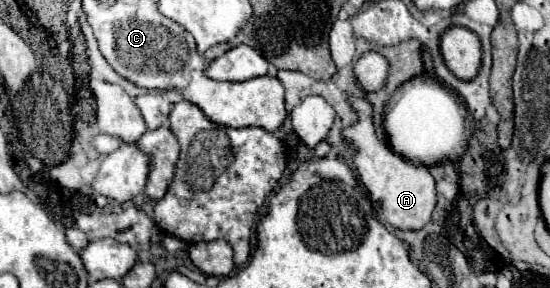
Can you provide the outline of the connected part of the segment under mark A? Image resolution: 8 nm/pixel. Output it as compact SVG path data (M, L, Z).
M351 99L351 105L359 113L359 123L343 129L343 135L355 147L355 169L359 173L361 183L367 187L371 201L379 207L387 219L387 223L395 229L421 229L431 221L431 213L437 205L435 181L427 167L413 165L401 155L393 153L393 149L375 135L371 121L371 105L365 99Z

